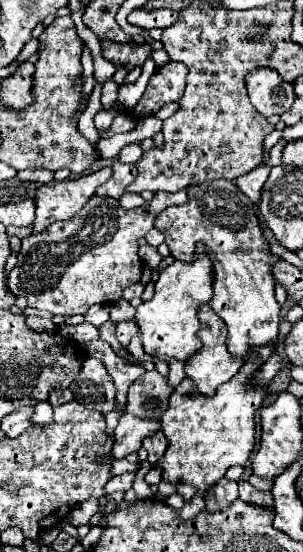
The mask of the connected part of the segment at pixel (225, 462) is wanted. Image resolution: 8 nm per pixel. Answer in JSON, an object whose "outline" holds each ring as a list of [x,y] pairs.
{"outline":[[[258,348],[260,358],[248,360],[240,372],[226,384],[218,388],[212,398],[204,398],[196,392],[192,382],[184,378],[170,396],[170,408],[164,412],[160,424],[168,438],[168,448],[158,460],[162,468],[162,480],[176,486],[176,492],[190,502],[196,494],[206,494],[220,478],[224,478],[230,466],[244,466],[254,450],[254,416],[258,404],[262,404],[266,390],[252,388],[250,378],[262,362],[268,360],[272,348]]]}

